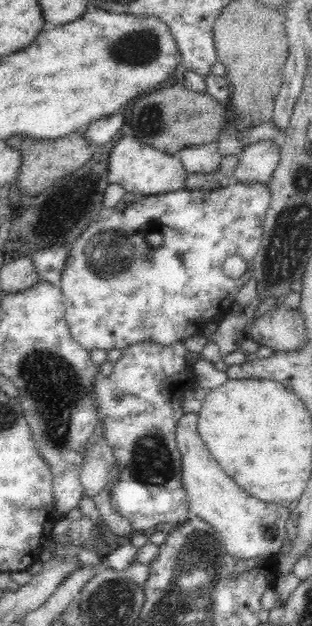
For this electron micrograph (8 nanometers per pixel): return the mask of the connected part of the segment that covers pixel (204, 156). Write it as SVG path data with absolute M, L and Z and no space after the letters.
M217 140L203 145L187 146L177 156L181 160L182 168L188 173L211 173L217 171L221 163Z

